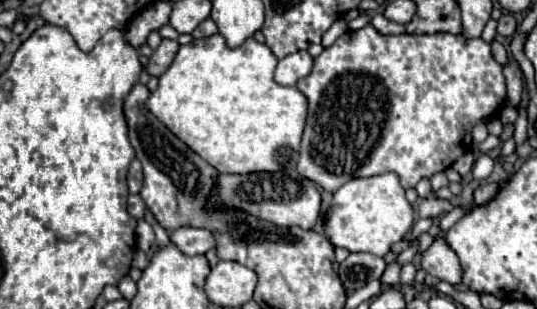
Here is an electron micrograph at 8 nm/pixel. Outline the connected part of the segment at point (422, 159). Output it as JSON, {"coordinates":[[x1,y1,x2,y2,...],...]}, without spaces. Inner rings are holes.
{"coordinates":[[372,24,360,28,360,30,348,30,342,34,330,48,324,48,318,58,314,58,314,68,312,72,298,80,296,88,308,98,308,120,302,136,302,150,300,150,300,160,298,160,298,174,306,176,308,180,314,180,320,188,326,192,334,194,342,184,346,184,352,178,366,178,366,176,376,176,382,172,394,172,400,178,402,188,414,188,422,178,430,178,436,172,446,170,448,166,454,164,456,158,460,158,468,148,472,146,472,126,480,122,482,118,492,116,506,98,506,82,502,74,502,66,492,58,490,44,484,42,482,38,468,40,462,34,398,34,398,36,384,36,374,30]]}

